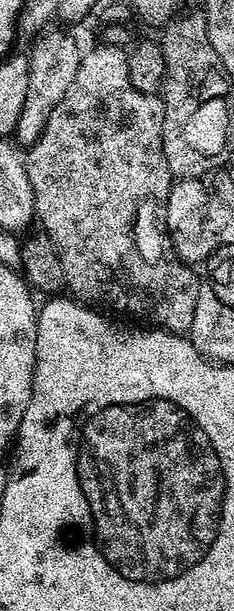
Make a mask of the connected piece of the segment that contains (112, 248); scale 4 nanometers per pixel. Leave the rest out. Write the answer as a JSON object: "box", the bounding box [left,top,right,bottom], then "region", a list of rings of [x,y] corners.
{"box":[24,47,200,334],"region":[[[99,47],[83,55],[70,89],[64,94],[64,98],[60,98],[56,110],[52,110],[38,141],[29,145],[27,152],[30,153],[25,153],[24,163],[28,182],[32,186],[34,195],[36,220],[39,225],[42,223],[41,231],[49,236],[51,242],[54,243],[54,249],[58,251],[60,263],[64,268],[66,288],[72,293],[73,299],[106,314],[119,312],[122,316],[143,316],[146,319],[143,321],[147,325],[161,328],[164,332],[186,334],[189,333],[192,318],[196,315],[196,298],[200,291],[200,283],[198,284],[198,276],[194,273],[195,269],[180,259],[177,252],[172,250],[172,241],[166,222],[166,206],[170,203],[172,187],[172,177],[168,170],[168,162],[164,158],[164,142],[162,141],[162,123],[166,105],[163,104],[161,95],[154,93],[153,96],[150,93],[153,91],[143,90],[132,84],[130,58],[121,47]]]}

